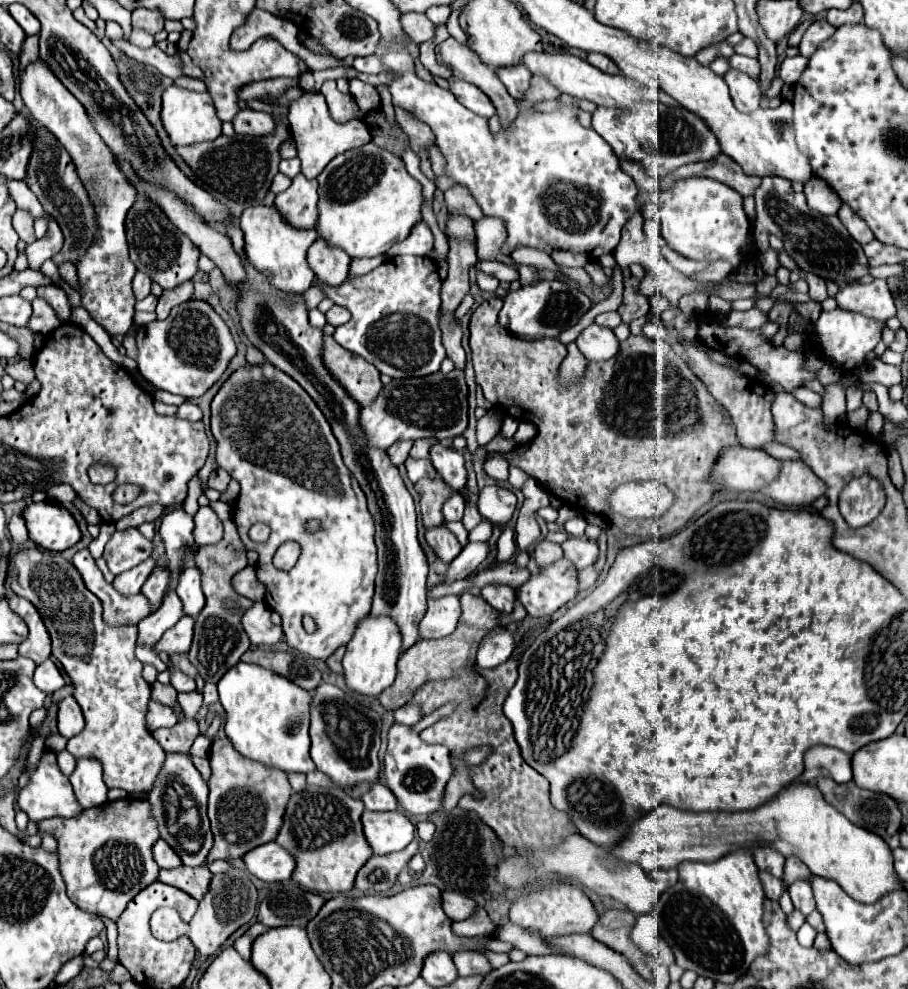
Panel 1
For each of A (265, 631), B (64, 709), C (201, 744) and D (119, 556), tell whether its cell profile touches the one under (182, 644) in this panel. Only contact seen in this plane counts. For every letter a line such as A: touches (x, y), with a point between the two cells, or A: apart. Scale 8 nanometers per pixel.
A: apart
B: apart
C: apart
D: apart

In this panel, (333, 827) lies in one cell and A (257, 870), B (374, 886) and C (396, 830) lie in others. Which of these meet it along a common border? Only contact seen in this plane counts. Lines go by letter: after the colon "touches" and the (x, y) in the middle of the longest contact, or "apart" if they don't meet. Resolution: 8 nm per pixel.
A: touches (287, 852)
B: touches (359, 869)
C: touches (363, 833)

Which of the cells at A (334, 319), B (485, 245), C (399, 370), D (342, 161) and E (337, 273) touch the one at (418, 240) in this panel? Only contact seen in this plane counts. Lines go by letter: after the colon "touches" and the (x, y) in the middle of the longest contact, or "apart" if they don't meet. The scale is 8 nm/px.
A: apart
B: apart
C: touches (407, 254)
D: touches (403, 239)
E: apart

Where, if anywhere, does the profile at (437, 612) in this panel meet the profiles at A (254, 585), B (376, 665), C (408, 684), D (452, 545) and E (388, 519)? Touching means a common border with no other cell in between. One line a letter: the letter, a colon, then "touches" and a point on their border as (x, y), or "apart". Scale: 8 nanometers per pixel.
A: apart
B: apart
C: touches (455, 627)
D: apart
E: touches (422, 618)

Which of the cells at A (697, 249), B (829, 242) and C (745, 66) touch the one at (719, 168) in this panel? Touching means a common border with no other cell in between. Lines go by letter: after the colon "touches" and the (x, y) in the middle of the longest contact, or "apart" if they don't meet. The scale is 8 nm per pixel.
A: touches (709, 178)
B: touches (756, 187)
C: apart

